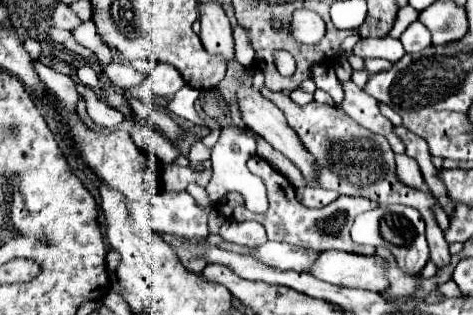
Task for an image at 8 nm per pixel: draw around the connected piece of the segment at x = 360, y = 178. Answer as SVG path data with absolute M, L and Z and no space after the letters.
M263 88L261 94L283 110L289 126L295 130L295 134L299 136L307 152L313 154L315 164L317 164L317 182L321 188L335 190L345 196L363 196L377 204L405 204L405 206L419 210L427 224L427 242L431 250L431 260L437 264L437 268L449 264L449 258L451 258L447 250L449 244L433 216L433 206L437 204L437 200L433 198L431 192L409 188L397 178L395 154L387 138L383 138L381 134L373 134L371 130L359 126L353 118L349 118L337 106L317 104L317 102L299 106L285 92L273 92L269 88Z

